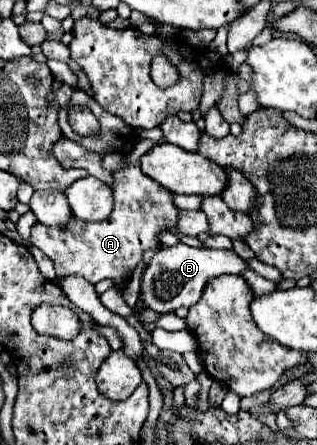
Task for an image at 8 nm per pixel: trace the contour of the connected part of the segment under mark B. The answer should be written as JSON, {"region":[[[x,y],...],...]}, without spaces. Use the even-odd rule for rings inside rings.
{"region":[[[176,244],[170,248],[160,248],[152,260],[146,266],[144,278],[142,278],[142,300],[146,302],[146,306],[158,314],[166,314],[166,312],[174,312],[176,308],[184,306],[190,308],[194,306],[206,284],[212,278],[218,278],[222,274],[244,274],[248,268],[248,262],[242,260],[234,250],[216,250],[216,248],[190,248],[186,244]]]}

